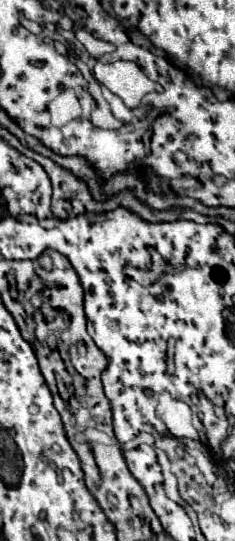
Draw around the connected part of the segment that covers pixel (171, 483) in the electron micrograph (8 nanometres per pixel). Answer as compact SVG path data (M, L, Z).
M165 473L164 489L168 498L175 502L178 502L178 495L180 495L180 493L178 490L176 477L172 473Z

